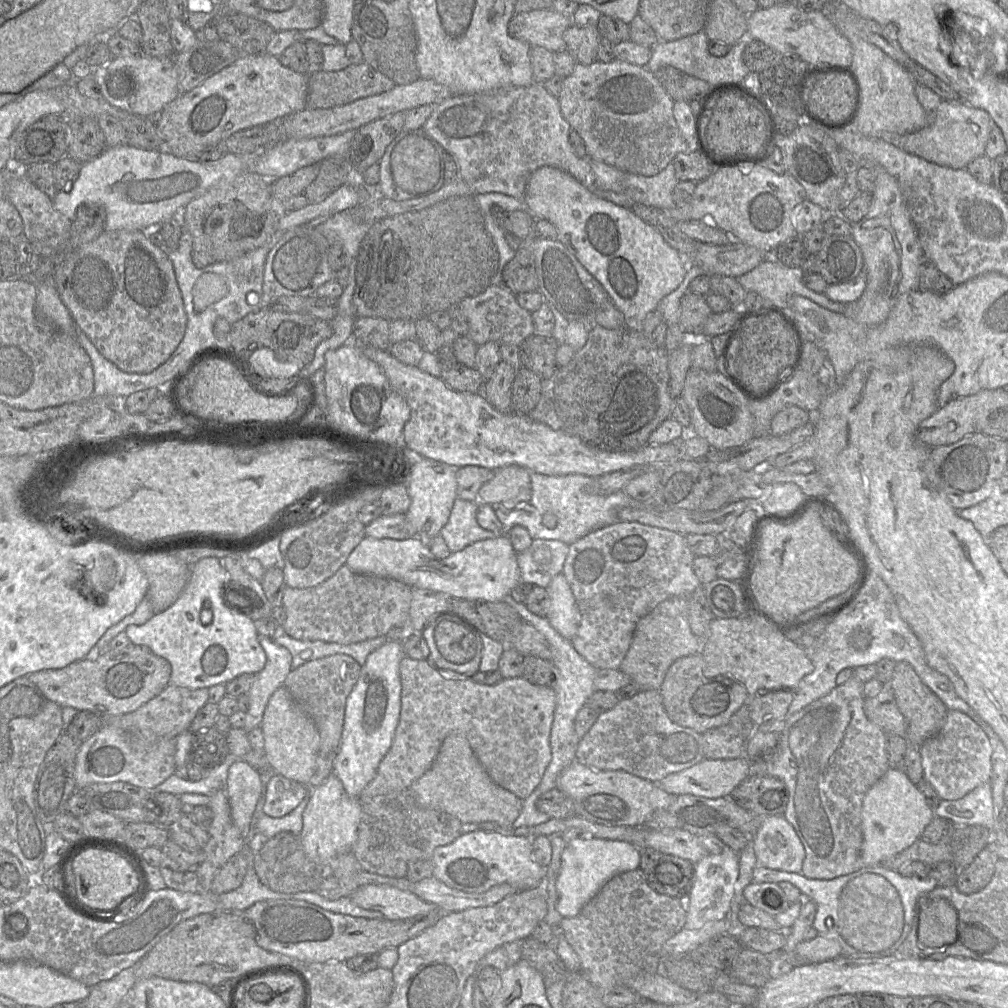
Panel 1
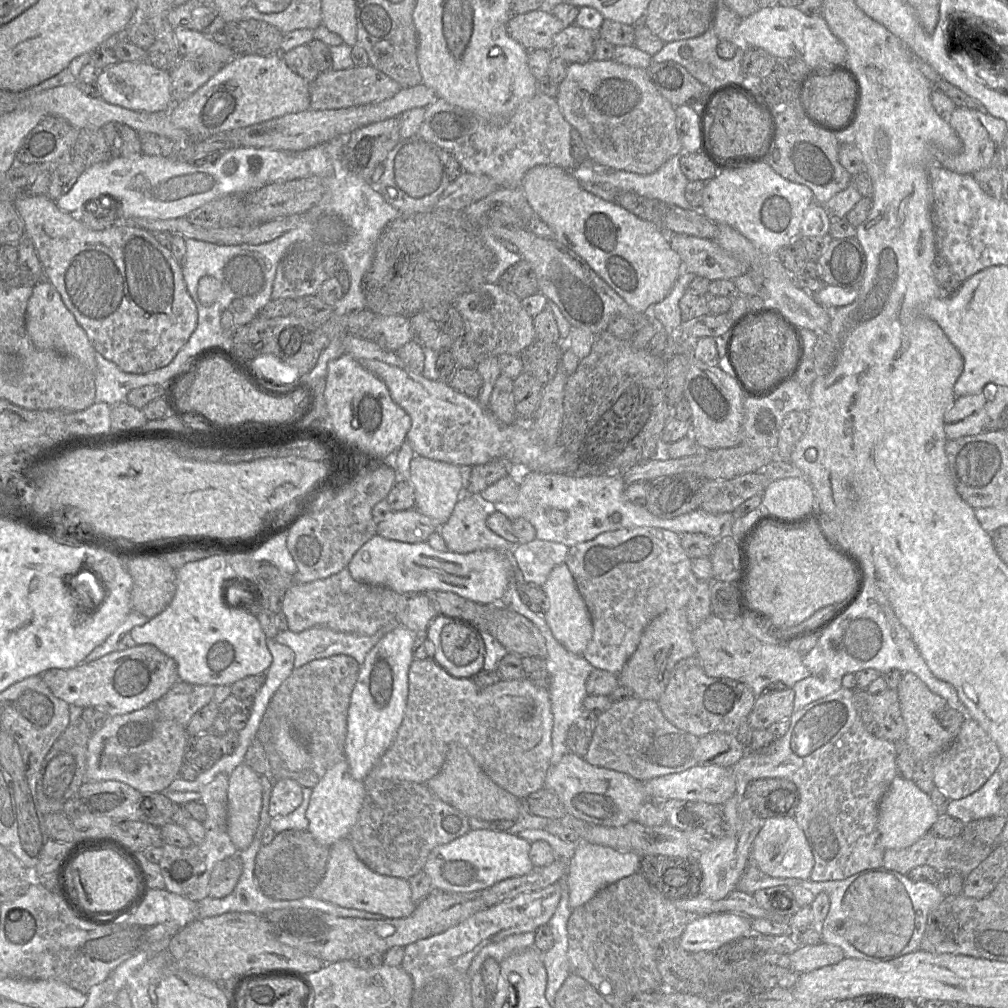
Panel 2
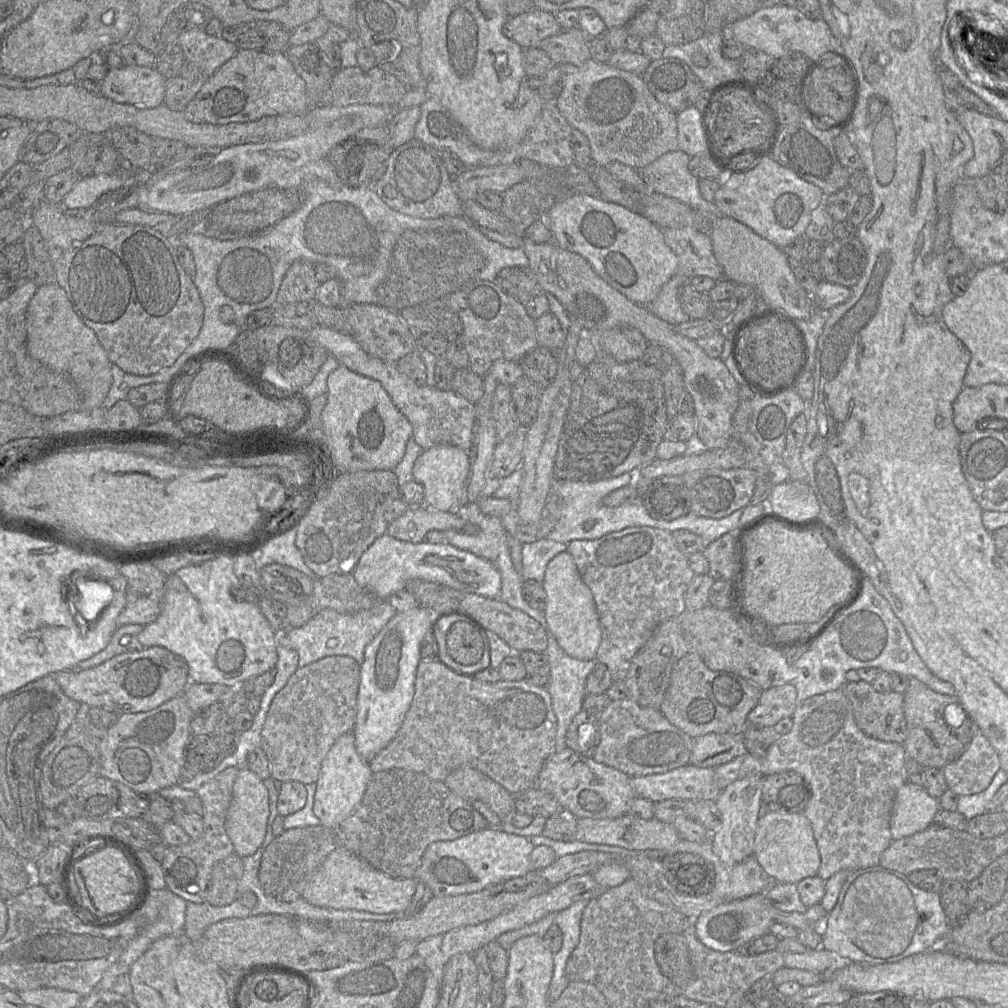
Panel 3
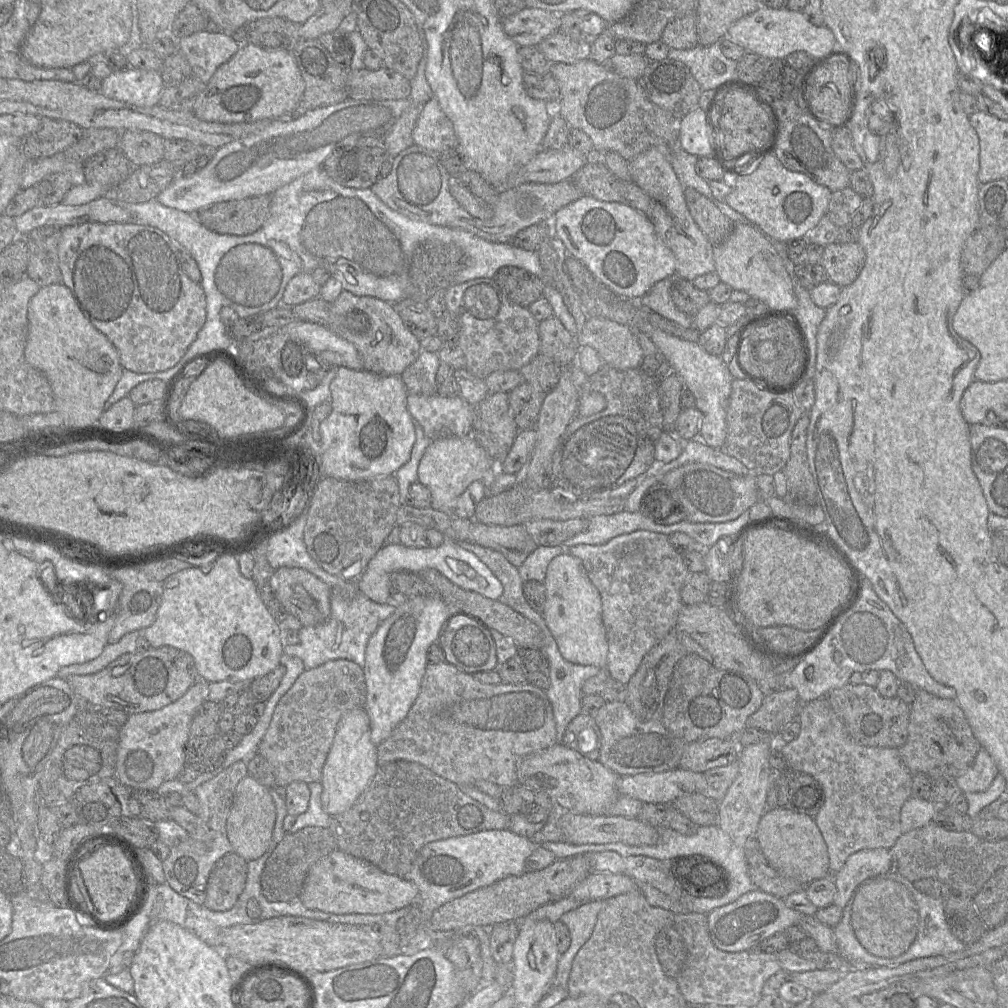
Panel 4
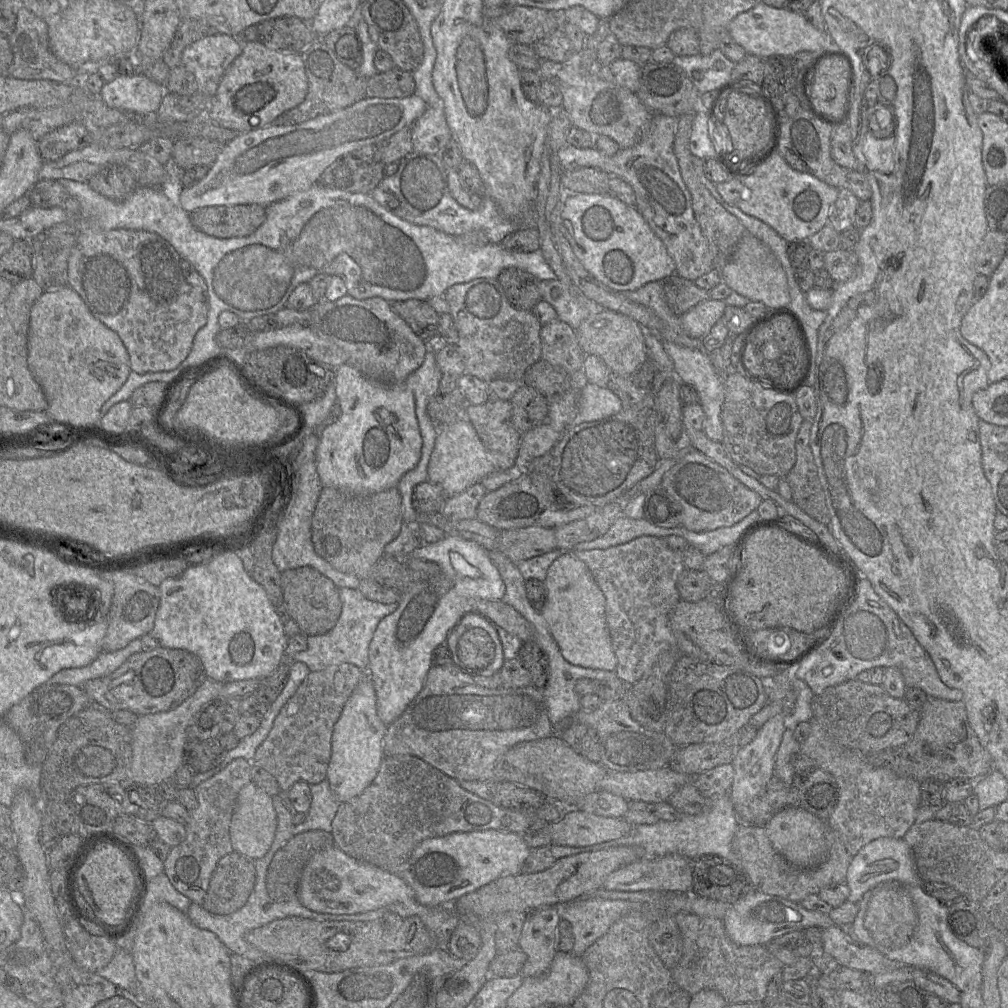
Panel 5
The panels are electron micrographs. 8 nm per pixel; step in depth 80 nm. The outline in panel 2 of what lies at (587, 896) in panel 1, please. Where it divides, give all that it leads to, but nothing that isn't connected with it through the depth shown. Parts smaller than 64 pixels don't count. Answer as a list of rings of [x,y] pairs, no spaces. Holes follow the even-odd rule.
[[[579,841],[574,854],[567,860],[564,878],[570,909],[579,908],[606,886],[637,873],[639,859],[640,856],[633,852],[619,852],[606,846]]]

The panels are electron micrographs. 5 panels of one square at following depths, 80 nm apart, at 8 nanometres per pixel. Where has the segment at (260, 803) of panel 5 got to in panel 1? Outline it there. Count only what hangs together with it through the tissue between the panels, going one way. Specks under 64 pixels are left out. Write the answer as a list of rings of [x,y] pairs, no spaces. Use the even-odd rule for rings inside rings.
[[[235,761],[229,768],[225,791],[233,822],[245,838],[262,793],[261,774],[247,762]]]

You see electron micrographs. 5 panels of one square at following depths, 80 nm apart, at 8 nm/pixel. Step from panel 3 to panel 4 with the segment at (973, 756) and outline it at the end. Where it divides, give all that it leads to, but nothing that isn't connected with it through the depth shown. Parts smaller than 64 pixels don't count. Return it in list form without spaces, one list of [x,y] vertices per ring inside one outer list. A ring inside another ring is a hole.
[[[981,747],[973,763],[955,780],[962,793],[977,793],[985,791],[998,773],[992,757]]]

